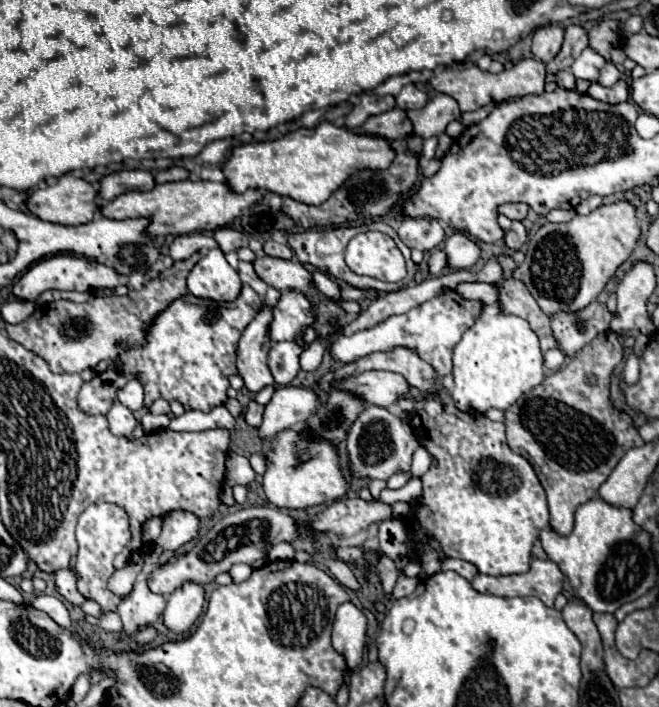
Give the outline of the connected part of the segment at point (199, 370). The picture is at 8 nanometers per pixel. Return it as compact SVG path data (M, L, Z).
M248 284L242 286L240 296L228 306L210 300L202 300L202 304L174 300L148 330L148 344L120 354L120 372L118 368L112 368L106 374L96 374L92 382L84 382L78 396L80 408L90 414L106 414L116 398L116 390L134 376L144 384L146 406L150 406L156 398L164 398L168 402L178 400L186 410L202 412L222 406L228 400L228 376L236 374L238 338L258 314L260 306L260 296Z

